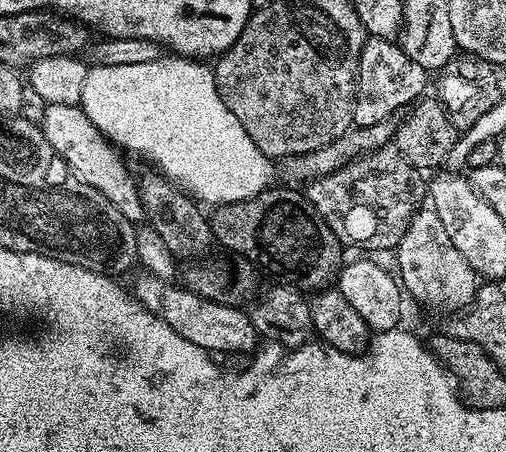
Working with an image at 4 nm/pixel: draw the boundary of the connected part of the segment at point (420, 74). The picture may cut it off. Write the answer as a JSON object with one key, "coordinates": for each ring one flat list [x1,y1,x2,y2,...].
{"coordinates":[[377,36,365,39,356,75,356,101,352,107,352,123,357,128,374,126,383,120,392,120,395,112,407,109,413,102,425,95,424,87,430,80,430,73,410,54,400,49,399,43,383,40]]}

